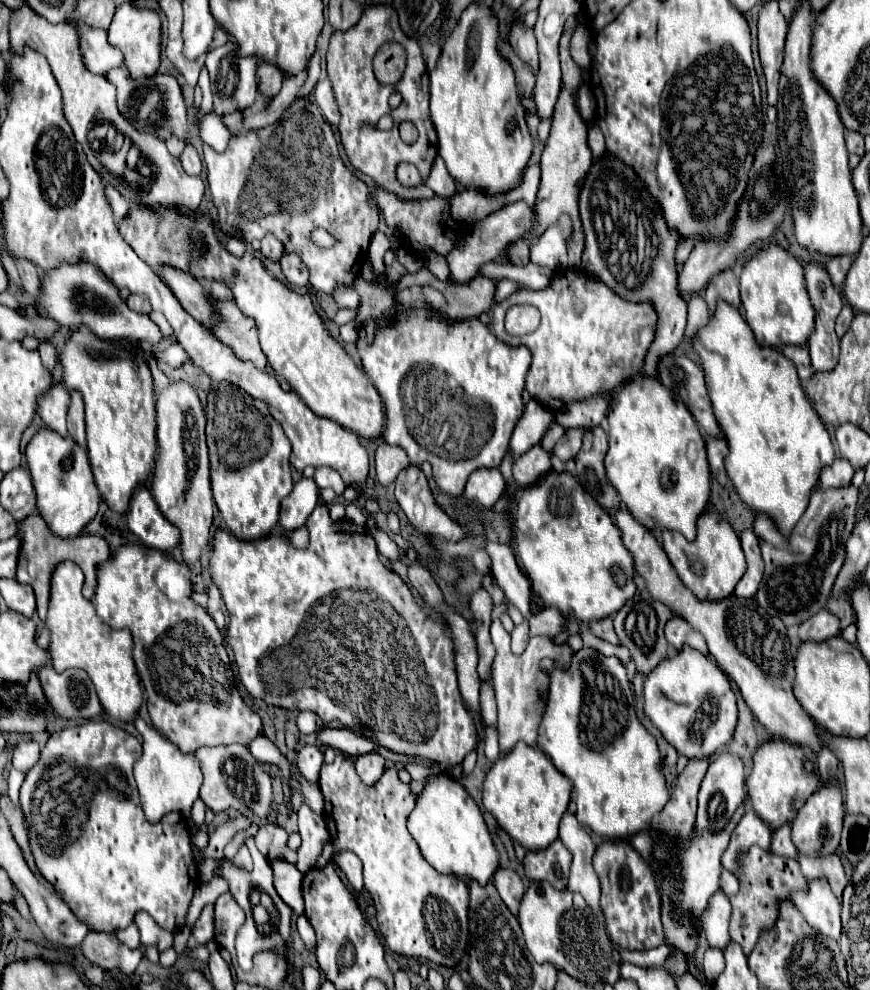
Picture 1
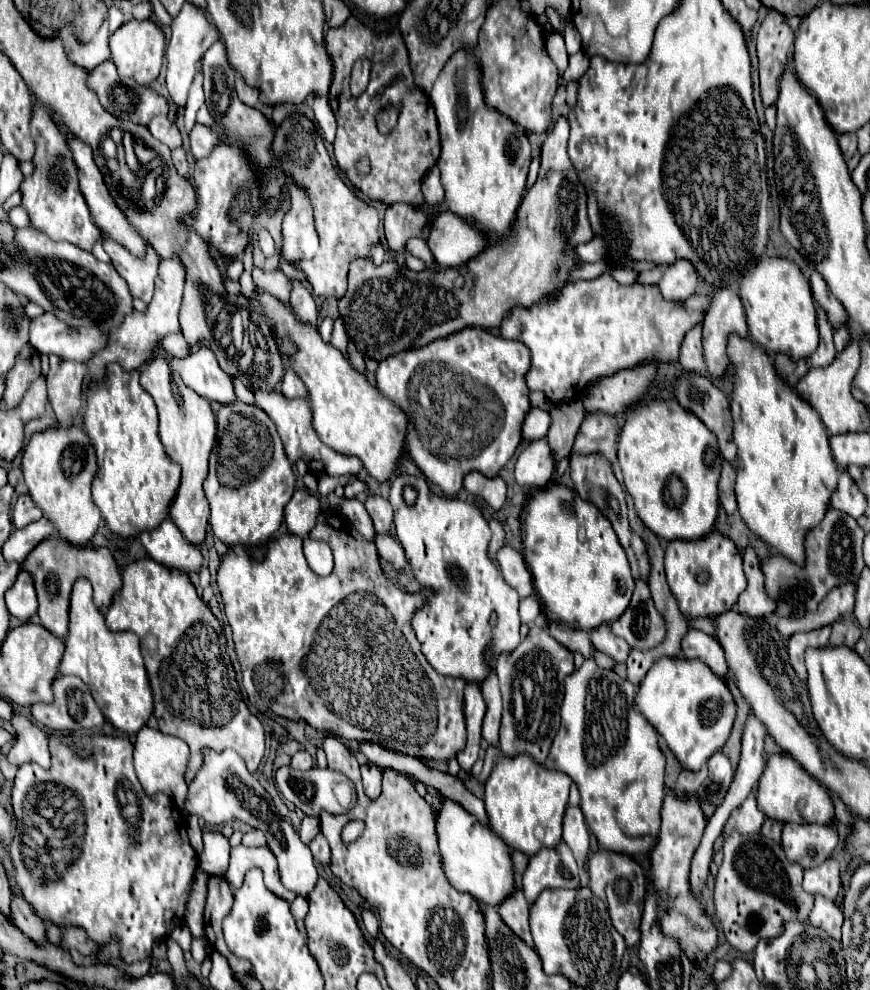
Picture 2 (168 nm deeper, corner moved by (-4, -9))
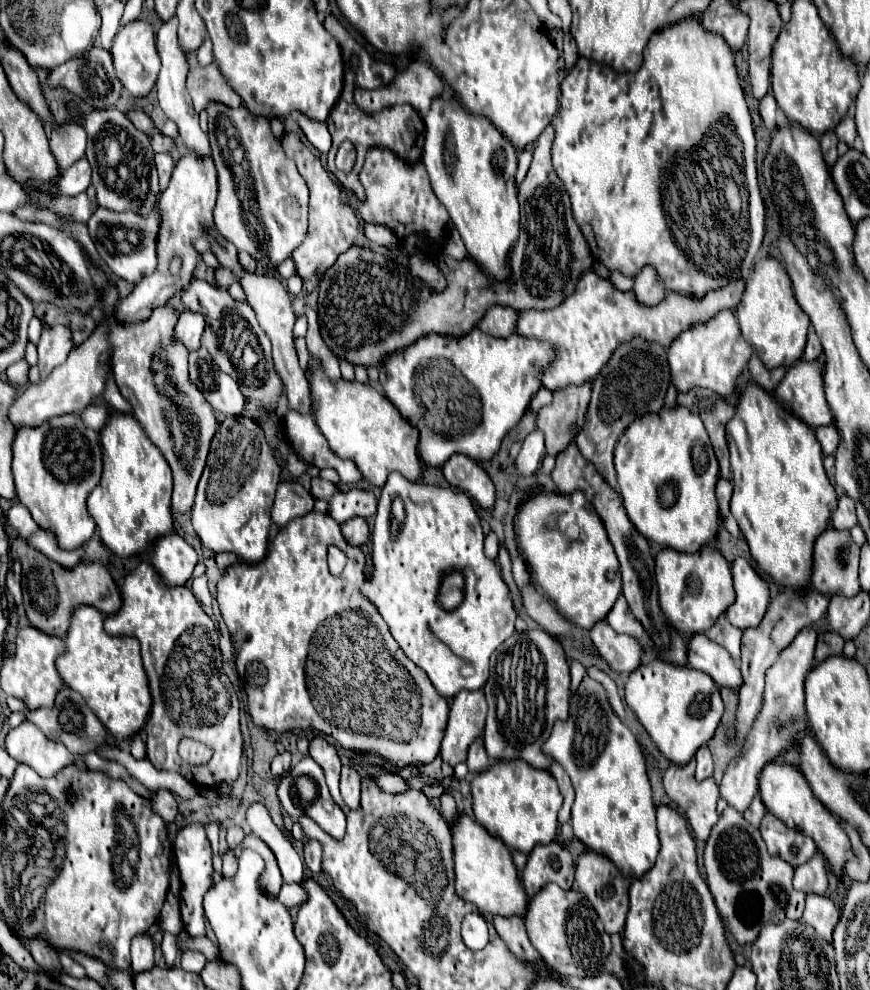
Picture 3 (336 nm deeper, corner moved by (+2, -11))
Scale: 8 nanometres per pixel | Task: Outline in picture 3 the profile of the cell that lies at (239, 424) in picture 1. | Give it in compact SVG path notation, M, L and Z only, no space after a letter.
M246 416L226 418L212 438L192 506L192 526L202 544L214 554L234 552L240 560L250 564L262 560L268 548L270 510L278 482L280 466L274 460L264 430Z

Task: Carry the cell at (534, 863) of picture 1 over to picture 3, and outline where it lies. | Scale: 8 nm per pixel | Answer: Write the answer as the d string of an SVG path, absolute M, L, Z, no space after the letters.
M560 842L538 844L522 872L522 884L528 898L536 896L548 882L556 882L560 888L570 890L574 884L574 858Z

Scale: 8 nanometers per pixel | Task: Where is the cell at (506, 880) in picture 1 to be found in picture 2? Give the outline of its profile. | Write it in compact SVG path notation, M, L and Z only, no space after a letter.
M516 888L502 904L496 906L498 914L502 916L502 920L514 930L516 936L520 936L528 946L532 946L532 936L530 936L530 928L528 928L528 912L530 912L530 904L524 898L524 892L520 888Z

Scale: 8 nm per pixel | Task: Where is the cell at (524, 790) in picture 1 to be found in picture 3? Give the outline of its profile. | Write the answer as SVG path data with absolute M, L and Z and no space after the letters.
M496 760L488 770L472 780L472 806L476 822L486 828L492 836L498 836L508 848L520 850L524 854L532 852L536 844L548 844L556 838L558 830L558 810L562 806L562 794L556 780L548 770L532 768L522 760Z

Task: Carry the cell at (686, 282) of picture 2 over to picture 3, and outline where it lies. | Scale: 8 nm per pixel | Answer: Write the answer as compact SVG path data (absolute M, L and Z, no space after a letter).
M652 266L642 268L634 276L632 294L634 294L636 300L640 300L640 304L646 304L646 306L654 306L654 304L658 304L664 298L664 294L666 294L664 284L658 280L656 270Z

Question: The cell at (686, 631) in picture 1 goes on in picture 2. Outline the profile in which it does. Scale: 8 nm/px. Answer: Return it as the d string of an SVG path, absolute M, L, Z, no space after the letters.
M688 630L682 638L682 654L684 658L700 658L704 660L720 678L726 676L728 666L724 658L724 650L716 642L716 638L700 632L700 630Z

